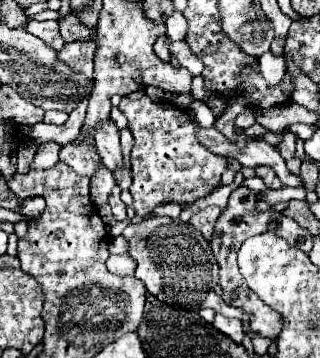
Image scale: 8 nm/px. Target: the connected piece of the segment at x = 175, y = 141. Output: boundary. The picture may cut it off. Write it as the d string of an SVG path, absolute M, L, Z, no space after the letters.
M144 95L138 101L122 97L118 109L128 119L128 129L134 135L134 147L130 153L132 163L132 187L136 215L146 217L156 205L180 203L190 205L220 185L220 175L226 171L226 157L208 151L198 141L196 123L184 109L176 109L164 101L152 101Z

